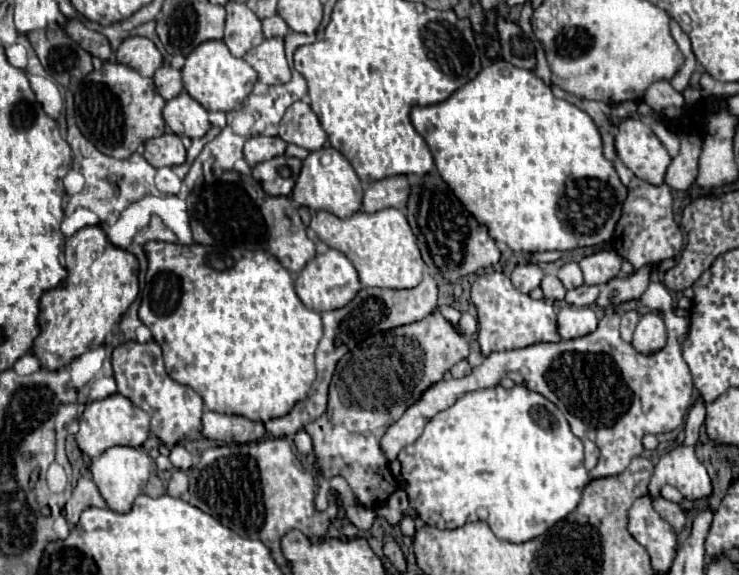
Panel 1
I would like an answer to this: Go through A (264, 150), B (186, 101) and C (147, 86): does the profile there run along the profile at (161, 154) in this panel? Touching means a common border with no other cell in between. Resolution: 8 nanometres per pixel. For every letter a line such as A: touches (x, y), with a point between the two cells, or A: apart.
A: apart
B: touches (174, 133)
C: touches (152, 137)

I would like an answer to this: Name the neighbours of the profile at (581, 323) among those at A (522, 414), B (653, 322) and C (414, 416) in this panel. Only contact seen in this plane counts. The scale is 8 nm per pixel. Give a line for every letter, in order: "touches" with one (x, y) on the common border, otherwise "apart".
A: apart
B: apart
C: touches (585, 333)

